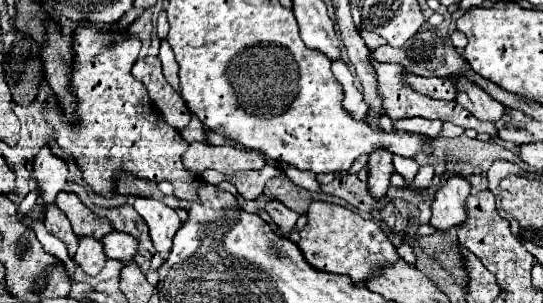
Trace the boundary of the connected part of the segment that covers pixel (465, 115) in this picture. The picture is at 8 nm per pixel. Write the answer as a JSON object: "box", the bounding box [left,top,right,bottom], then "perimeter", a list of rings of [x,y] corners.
{"box":[374,62,498,138],"perimeter":[[[374,62],[374,70],[378,74],[378,92],[384,96],[384,112],[392,118],[392,120],[400,120],[400,118],[412,118],[412,116],[422,116],[422,118],[438,118],[442,122],[454,122],[462,128],[474,128],[476,132],[486,132],[490,134],[492,138],[498,136],[496,132],[496,124],[494,122],[484,122],[484,120],[478,120],[476,116],[472,116],[468,110],[464,110],[458,102],[448,102],[448,100],[434,100],[434,98],[428,98],[424,94],[418,94],[416,90],[408,88],[404,82],[402,82],[402,74],[404,74],[404,68],[400,68],[398,64],[380,64],[380,62]]]}

